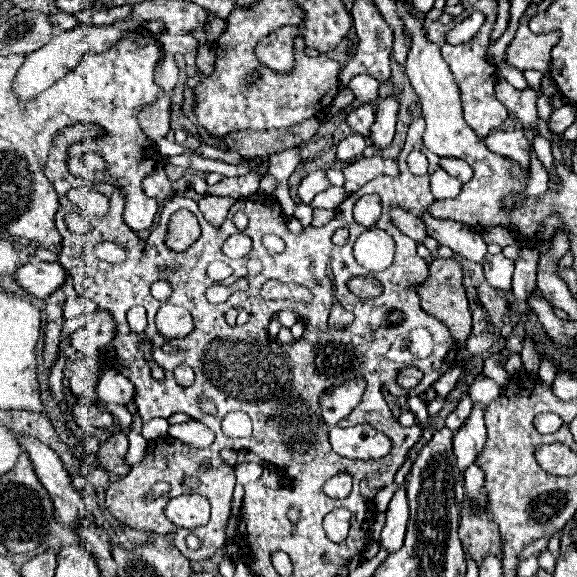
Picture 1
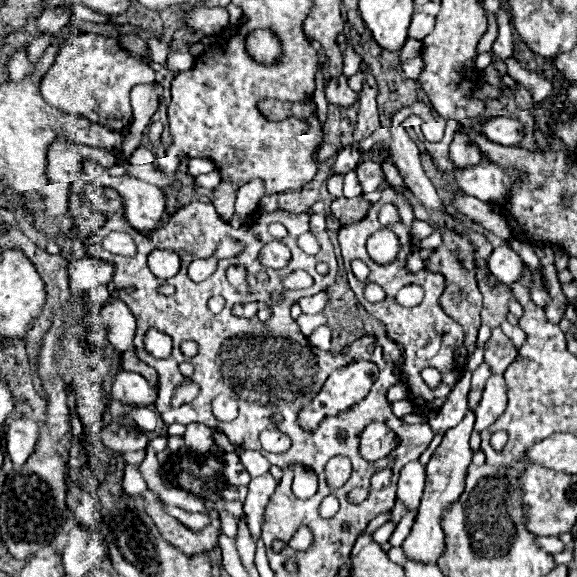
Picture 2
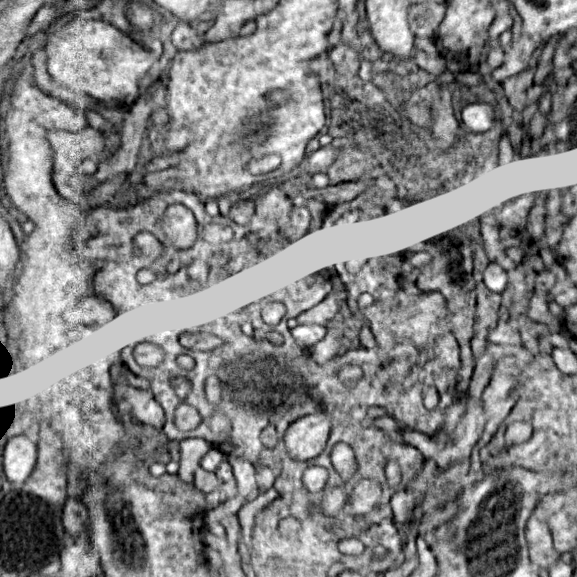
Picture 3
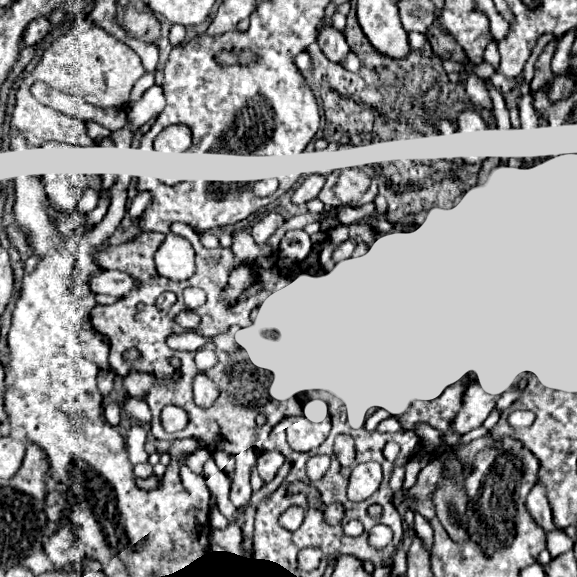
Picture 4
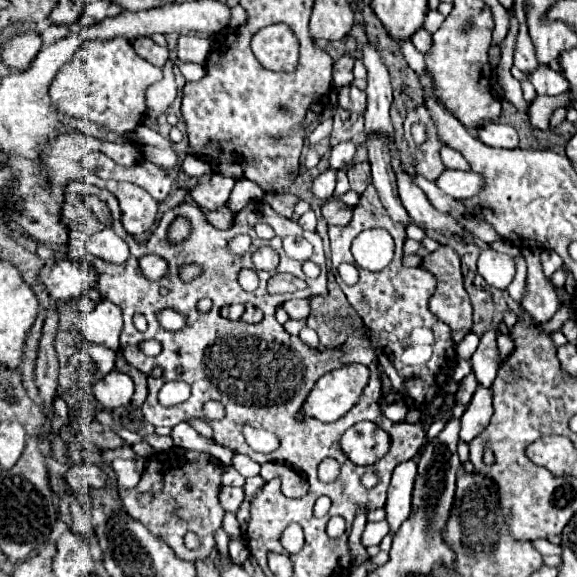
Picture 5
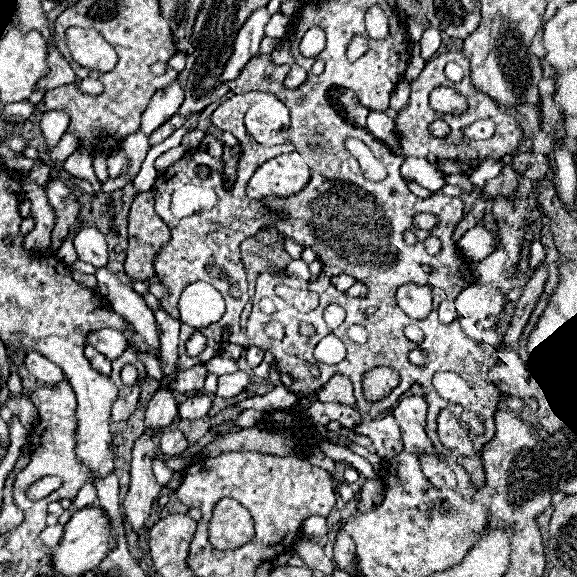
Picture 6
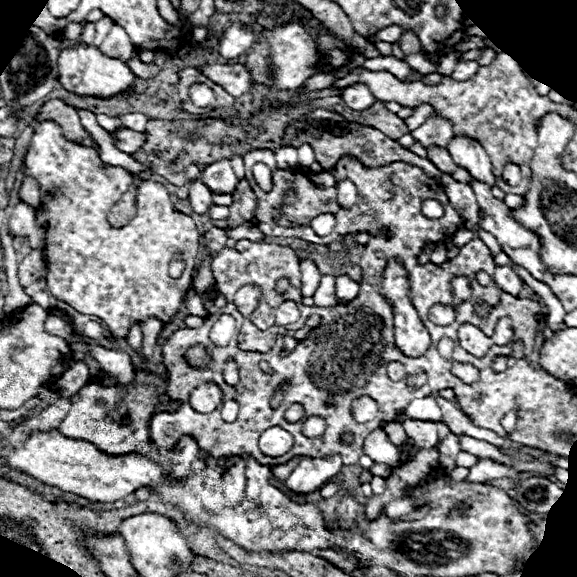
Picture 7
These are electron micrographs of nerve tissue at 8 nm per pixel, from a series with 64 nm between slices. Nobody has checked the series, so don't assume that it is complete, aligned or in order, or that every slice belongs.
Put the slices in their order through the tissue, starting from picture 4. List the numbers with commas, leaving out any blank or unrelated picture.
4, 3, 7, 2, 5, 6, 1

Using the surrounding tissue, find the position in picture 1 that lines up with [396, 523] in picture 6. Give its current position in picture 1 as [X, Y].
[120, 103]

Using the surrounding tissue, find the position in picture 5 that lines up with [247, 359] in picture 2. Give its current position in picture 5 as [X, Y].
[236, 361]

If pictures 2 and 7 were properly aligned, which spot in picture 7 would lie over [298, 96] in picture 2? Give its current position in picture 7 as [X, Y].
[124, 183]

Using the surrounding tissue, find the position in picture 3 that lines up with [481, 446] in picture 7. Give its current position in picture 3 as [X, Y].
[239, 545]

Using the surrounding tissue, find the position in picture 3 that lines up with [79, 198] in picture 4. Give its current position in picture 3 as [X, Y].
[79, 162]

